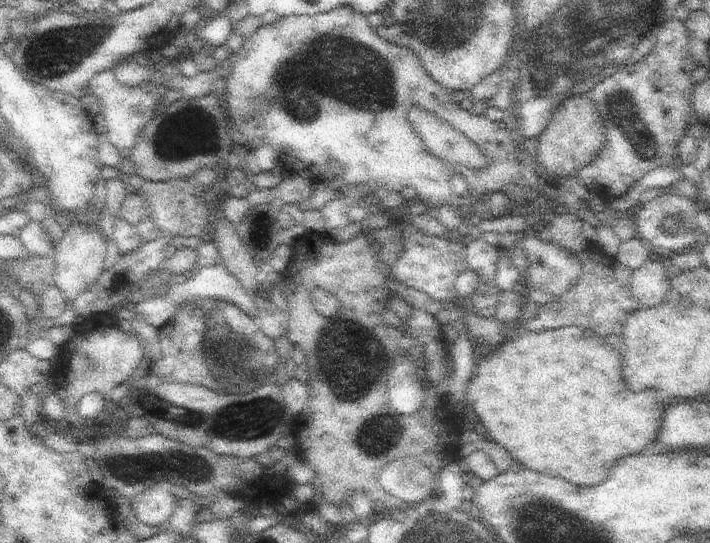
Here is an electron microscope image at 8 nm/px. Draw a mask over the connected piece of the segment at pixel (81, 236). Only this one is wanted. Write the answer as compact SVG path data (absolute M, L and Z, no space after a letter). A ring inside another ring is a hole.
M71 224L65 228L67 232L61 236L59 244L55 244L55 252L53 252L53 260L55 260L55 286L63 292L63 298L67 304L73 304L75 298L87 290L91 290L99 276L103 274L105 266L105 242L107 236L101 232L95 232L93 228L85 228L85 226L77 226Z

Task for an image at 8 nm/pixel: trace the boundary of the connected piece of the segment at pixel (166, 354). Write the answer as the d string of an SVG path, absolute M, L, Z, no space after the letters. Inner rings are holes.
M199 298L195 308L191 302L185 302L175 310L173 318L157 330L157 334L159 342L151 350L155 354L155 362L147 370L147 376L161 384L169 384L169 380L195 382L219 394L241 396L275 378L275 364L279 362L279 356L273 340L259 330L251 316L225 300Z

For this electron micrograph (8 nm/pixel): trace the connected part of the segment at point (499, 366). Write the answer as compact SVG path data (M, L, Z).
M523 320L521 326L517 326L509 340L497 348L493 354L489 354L487 358L477 358L477 368L475 368L475 376L471 378L469 386L467 386L467 396L463 398L463 404L467 408L471 408L475 412L475 416L479 416L481 420L481 432L485 436L489 436L491 440L495 440L497 444L501 444L503 448L507 448L507 452L511 452L511 456L521 462L527 470L537 470L543 474L551 474L551 476L561 476L573 484L583 484L583 486L591 486L597 484L601 480L605 480L609 476L609 468L625 458L627 454L637 454L641 450L645 450L647 446L651 446L661 428L663 428L663 416L665 416L665 406L659 400L655 390L643 390L641 394L633 394L627 384L623 382L621 376L621 366L623 366L623 358L619 352L615 352L615 348L611 348L601 336L595 336L593 330L585 330L585 328L577 328L577 326L569 326L569 328L561 328L561 330L541 330L541 332L529 332L523 328Z

